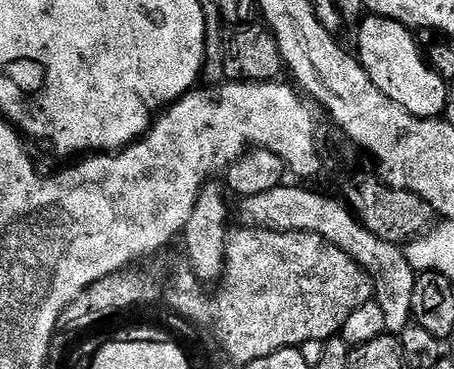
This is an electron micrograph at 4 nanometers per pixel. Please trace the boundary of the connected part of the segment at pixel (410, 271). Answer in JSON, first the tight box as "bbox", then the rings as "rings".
{"bbox":[234,182,418,334],"rings":[[[291,182],[285,183],[274,190],[266,190],[266,194],[254,194],[253,196],[243,197],[235,205],[234,216],[240,219],[239,223],[246,228],[265,228],[271,232],[309,232],[318,234],[326,242],[338,246],[346,254],[350,254],[367,272],[374,285],[374,303],[382,310],[382,322],[384,323],[385,333],[398,334],[406,330],[406,326],[413,323],[412,318],[412,298],[414,296],[414,282],[418,273],[410,266],[406,258],[403,247],[398,244],[391,244],[378,234],[370,234],[366,226],[362,226],[360,221],[353,216],[347,203],[341,199],[335,200],[332,196],[323,196],[320,192],[311,192],[308,188],[295,188]]]}

